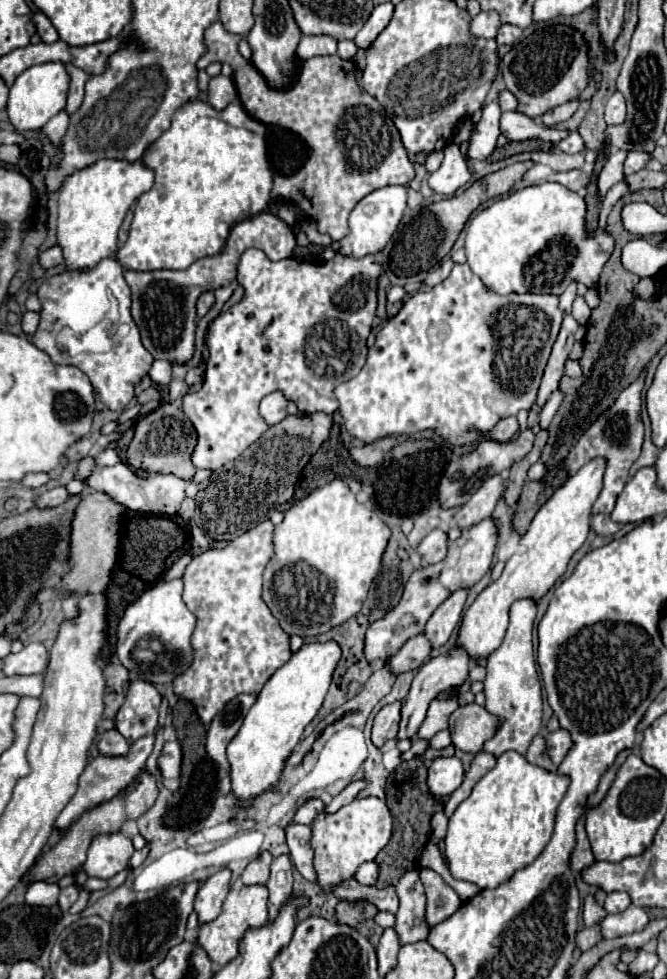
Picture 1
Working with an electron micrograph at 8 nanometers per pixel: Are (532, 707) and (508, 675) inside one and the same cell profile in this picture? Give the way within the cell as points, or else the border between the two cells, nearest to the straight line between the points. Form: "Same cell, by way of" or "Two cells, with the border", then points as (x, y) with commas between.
Same cell, by way of (532, 702)

